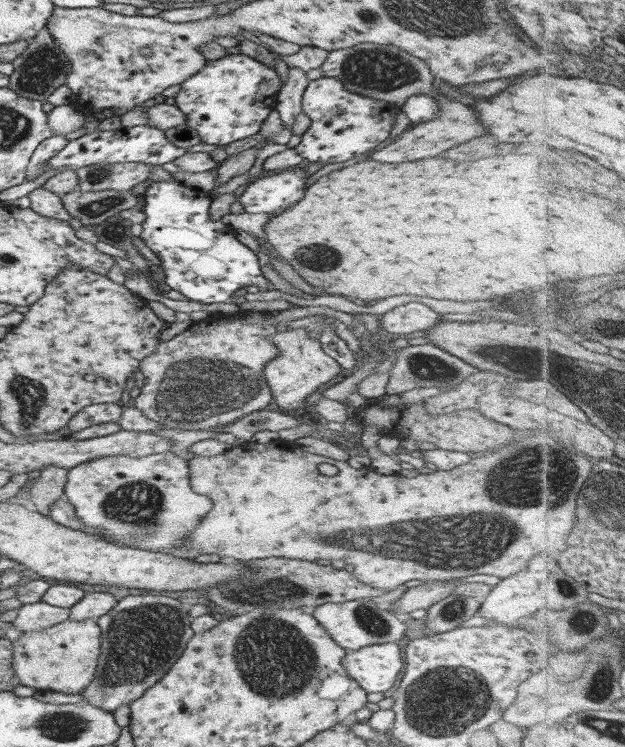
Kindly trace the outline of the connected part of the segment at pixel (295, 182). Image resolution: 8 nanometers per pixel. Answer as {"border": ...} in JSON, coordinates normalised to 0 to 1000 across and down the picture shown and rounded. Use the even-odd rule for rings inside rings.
{"border":[[[462,225],[406,240],[389,254],[382,270],[398,286],[427,286],[430,292],[446,289],[482,268],[491,252],[491,238],[488,225]]]}

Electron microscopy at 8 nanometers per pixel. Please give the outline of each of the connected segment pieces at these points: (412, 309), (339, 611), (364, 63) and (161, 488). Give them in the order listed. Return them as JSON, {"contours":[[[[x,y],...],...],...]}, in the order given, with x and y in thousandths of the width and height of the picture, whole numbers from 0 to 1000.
{"contours":[[[[670,404],[634,410],[605,426],[613,443],[645,448],[682,443],[706,430],[702,419]]],[[[578,801],[552,806],[531,806],[504,811],[498,821],[510,837],[526,847],[526,853],[542,866],[566,871],[578,865],[594,865],[618,859],[635,859],[651,843],[648,827],[626,821],[619,810],[598,806],[594,801]]],[[[579,56],[560,64],[526,68],[512,94],[517,103],[538,104],[552,120],[565,126],[587,129],[597,134],[613,134],[638,143],[653,129],[686,126],[693,120],[690,116],[693,104],[685,87],[629,60]]],[[[272,605],[240,608],[227,613],[206,613],[203,610],[162,610],[160,613],[149,613],[141,618],[123,621],[123,624],[117,624],[117,627],[110,628],[106,636],[106,644],[107,647],[101,649],[101,667],[117,677],[123,696],[130,696],[131,701],[141,704],[142,708],[154,708],[162,716],[176,719],[187,727],[195,727],[216,735],[232,735],[234,738],[270,736],[293,732],[304,714],[309,714],[315,701],[318,701],[318,696],[322,696],[322,693],[338,683],[338,677],[341,677],[341,672],[334,671],[334,665],[307,657],[307,649],[306,645],[302,645],[301,618],[293,616],[293,613],[278,610],[278,608]]]]}

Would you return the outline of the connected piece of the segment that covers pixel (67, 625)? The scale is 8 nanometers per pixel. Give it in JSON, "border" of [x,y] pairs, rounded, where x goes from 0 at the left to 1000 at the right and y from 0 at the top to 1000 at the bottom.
{"border":[[[104,829],[59,845],[40,845],[19,859],[18,893],[22,909],[58,925],[123,929],[149,912],[158,881],[162,845],[150,829]]]}

